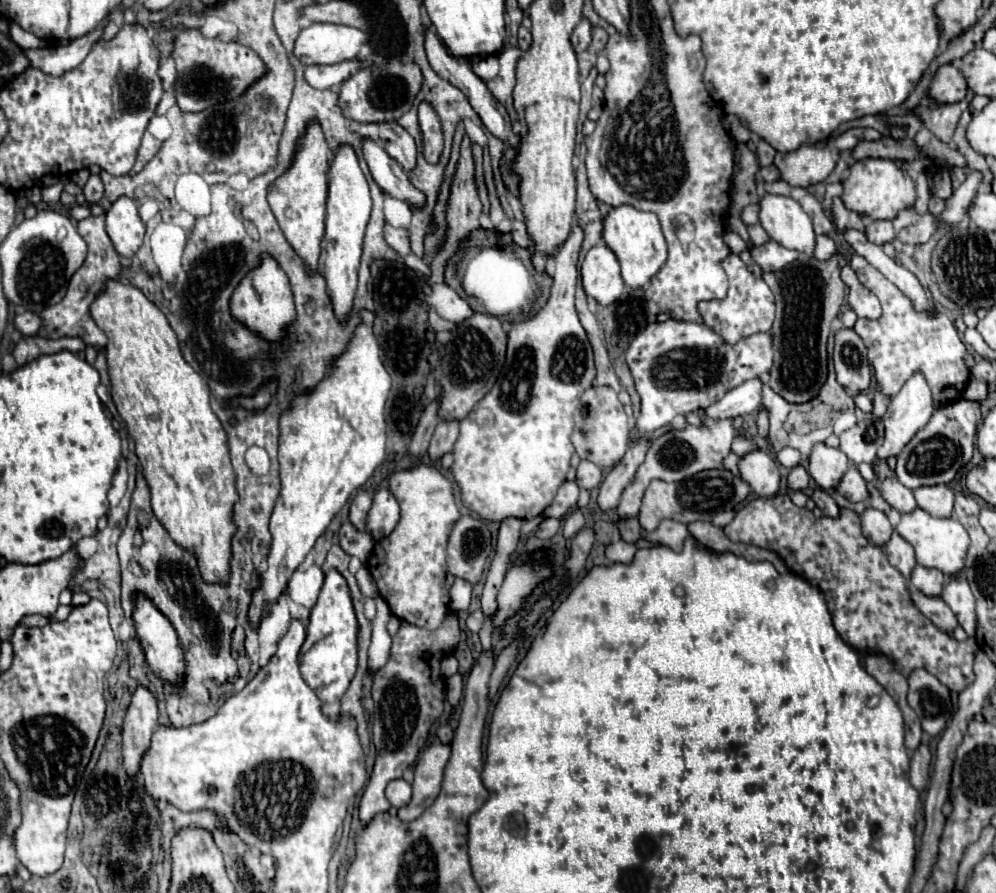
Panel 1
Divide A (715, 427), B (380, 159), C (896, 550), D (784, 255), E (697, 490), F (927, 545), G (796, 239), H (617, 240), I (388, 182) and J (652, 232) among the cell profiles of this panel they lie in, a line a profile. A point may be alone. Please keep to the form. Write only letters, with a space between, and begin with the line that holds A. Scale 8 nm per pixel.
A
B I
C
D
E
F
G
H J

